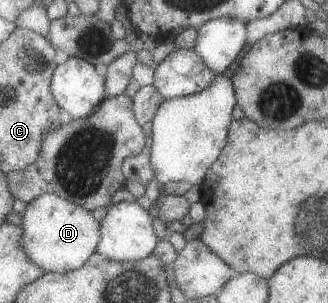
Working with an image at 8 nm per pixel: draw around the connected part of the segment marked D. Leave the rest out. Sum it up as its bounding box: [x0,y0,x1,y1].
[22,193,102,273]

